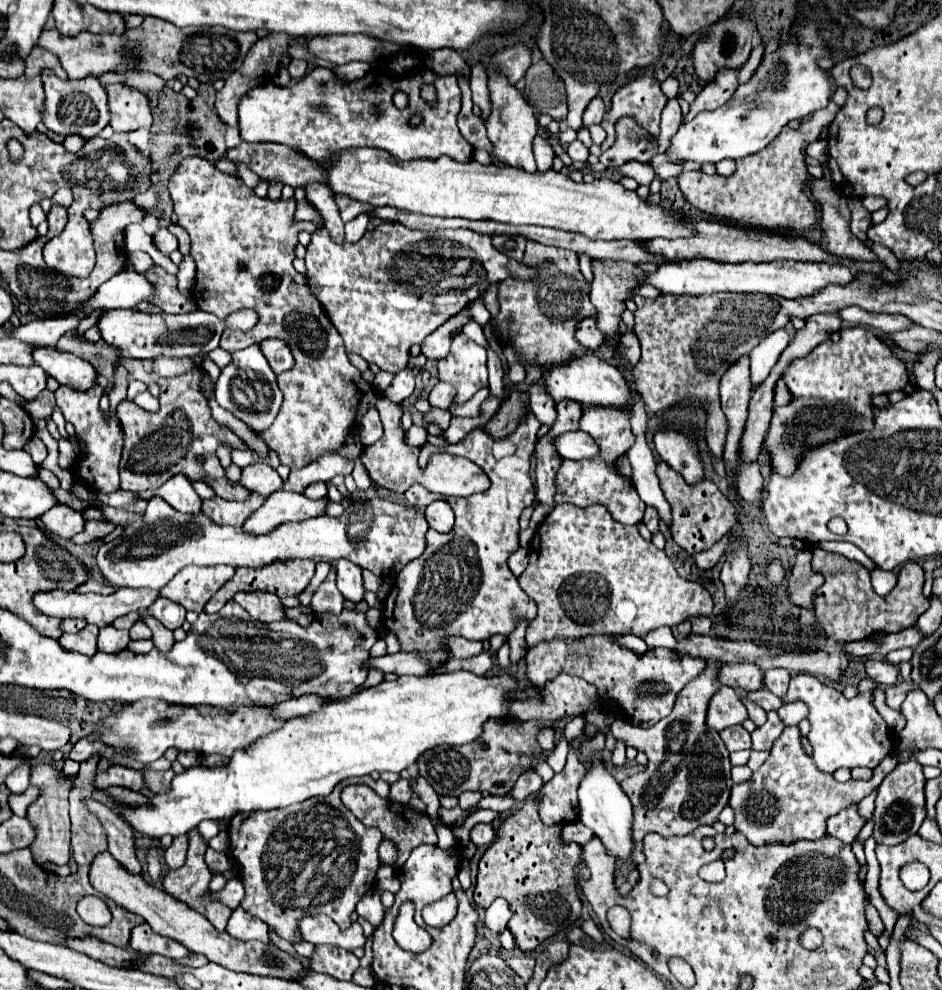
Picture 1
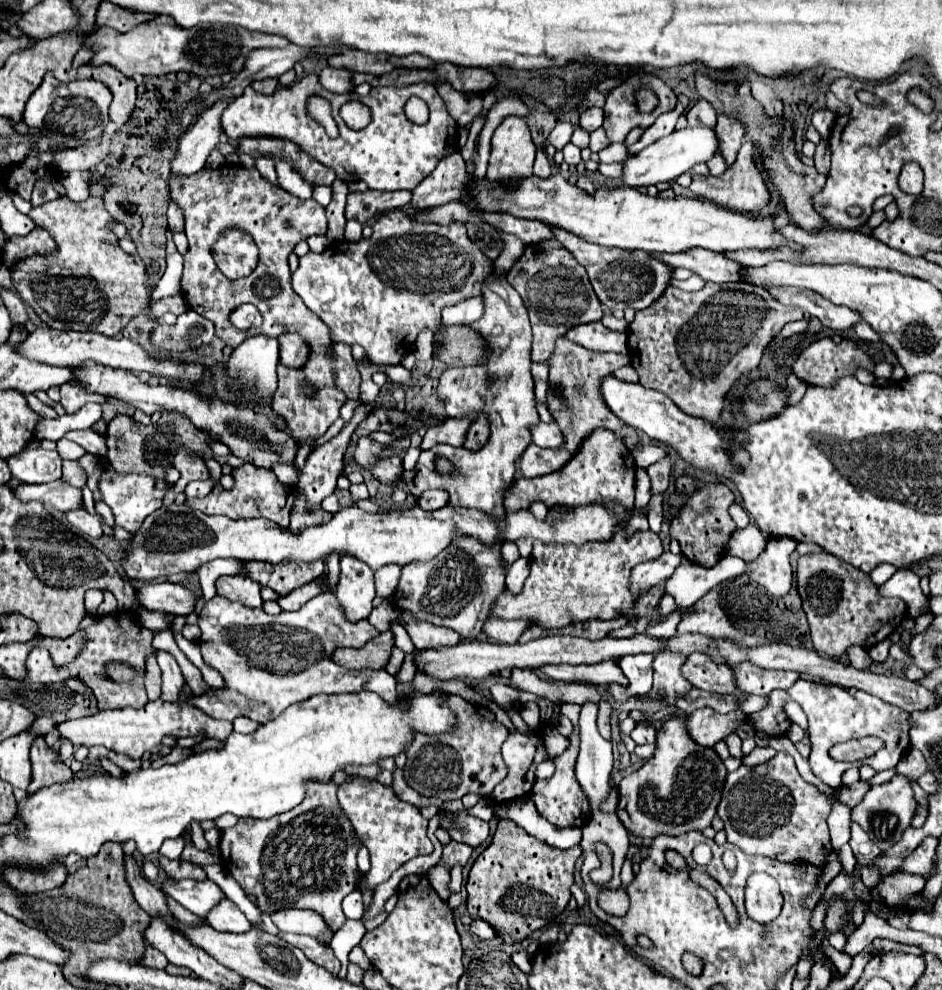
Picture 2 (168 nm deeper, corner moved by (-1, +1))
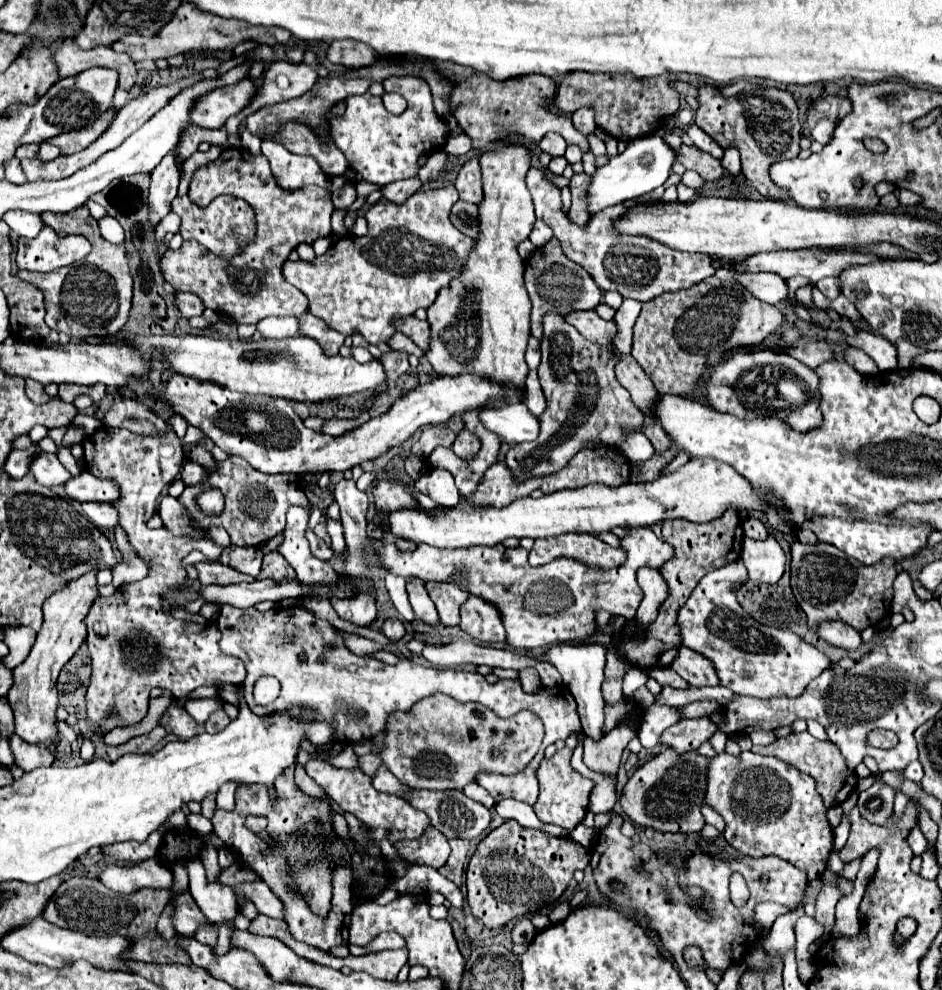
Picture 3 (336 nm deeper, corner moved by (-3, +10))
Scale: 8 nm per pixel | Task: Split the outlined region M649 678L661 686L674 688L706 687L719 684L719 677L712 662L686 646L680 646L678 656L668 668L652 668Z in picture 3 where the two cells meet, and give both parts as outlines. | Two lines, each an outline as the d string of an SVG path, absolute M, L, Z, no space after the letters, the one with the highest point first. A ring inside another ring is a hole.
M680 646L678 656L671 666L689 686L706 687L719 684L719 677L712 662L686 646Z
M652 668L649 672L649 678L656 680L661 686L669 686L674 688L688 687L687 681L684 681L674 669L668 668Z

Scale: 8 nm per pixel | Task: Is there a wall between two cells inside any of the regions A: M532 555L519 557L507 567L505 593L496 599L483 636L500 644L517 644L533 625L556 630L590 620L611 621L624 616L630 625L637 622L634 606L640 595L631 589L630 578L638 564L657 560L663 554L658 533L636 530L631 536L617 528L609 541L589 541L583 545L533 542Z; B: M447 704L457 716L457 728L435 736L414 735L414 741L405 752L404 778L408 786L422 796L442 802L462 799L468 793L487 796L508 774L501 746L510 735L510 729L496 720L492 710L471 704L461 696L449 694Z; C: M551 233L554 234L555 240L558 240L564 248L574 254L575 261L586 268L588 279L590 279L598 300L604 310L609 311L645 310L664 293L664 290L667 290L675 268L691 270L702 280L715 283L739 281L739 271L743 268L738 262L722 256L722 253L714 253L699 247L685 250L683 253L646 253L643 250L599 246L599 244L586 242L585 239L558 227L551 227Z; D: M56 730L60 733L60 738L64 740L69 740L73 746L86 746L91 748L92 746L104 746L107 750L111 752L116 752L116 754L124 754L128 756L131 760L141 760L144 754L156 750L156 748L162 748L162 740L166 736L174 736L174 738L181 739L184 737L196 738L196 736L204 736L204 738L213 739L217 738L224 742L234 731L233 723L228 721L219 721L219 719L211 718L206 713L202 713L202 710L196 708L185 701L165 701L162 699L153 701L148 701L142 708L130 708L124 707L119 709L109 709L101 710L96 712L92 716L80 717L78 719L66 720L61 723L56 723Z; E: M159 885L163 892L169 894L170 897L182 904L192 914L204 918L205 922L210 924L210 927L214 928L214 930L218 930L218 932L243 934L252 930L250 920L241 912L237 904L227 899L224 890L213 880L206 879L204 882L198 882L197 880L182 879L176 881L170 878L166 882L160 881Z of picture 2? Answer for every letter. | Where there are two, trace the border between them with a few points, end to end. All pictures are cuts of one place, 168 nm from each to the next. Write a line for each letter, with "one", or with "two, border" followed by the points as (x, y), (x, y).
A: two, border (529, 558), (528, 574), (521, 590), (516, 594), (506, 592)
B: one
C: two, border (649, 253), (651, 257), (673, 268)
D: one
E: two, border (226, 899), (223, 898), (205, 918)

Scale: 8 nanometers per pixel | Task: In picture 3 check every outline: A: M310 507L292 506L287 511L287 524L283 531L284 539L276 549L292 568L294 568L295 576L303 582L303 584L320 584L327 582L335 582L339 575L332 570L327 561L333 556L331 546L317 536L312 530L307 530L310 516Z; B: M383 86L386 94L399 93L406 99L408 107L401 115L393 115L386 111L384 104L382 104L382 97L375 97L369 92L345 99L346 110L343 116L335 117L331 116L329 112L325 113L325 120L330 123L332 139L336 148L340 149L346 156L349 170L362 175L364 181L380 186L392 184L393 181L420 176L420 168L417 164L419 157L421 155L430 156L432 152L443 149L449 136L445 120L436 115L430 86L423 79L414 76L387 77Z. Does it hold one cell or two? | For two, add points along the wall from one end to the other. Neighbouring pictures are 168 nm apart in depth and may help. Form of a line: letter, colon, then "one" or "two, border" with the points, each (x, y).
A: two, border (307, 530), (304, 534), (311, 552), (326, 561)
B: one

